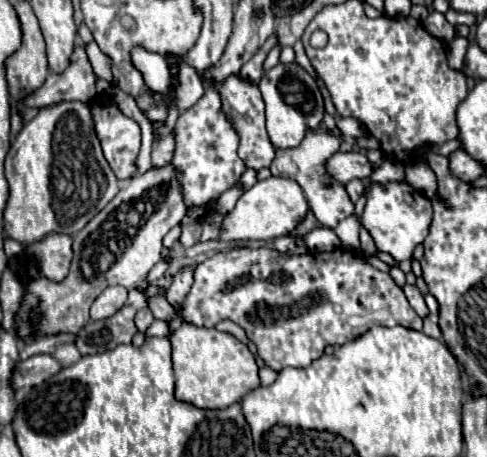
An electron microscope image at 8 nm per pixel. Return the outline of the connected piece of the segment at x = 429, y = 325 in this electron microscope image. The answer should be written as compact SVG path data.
M427 316L427 318L423 318L423 332L427 334L427 336L431 336L431 338L441 338L441 330L439 330L439 326L437 326L437 320L433 318L433 316Z

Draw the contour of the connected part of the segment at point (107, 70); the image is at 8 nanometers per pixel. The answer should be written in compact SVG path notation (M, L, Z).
M89 42L89 44L85 44L85 52L87 52L87 56L89 56L89 64L91 64L93 72L95 72L99 78L103 78L103 80L107 80L107 82L113 84L111 62L109 62L109 58L99 50L99 46L97 46L95 42Z

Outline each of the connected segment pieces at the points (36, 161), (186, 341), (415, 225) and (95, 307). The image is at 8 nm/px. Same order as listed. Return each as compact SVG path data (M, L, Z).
M63 100L45 106L31 122L23 126L5 158L5 178L9 182L9 200L5 206L5 234L13 240L19 240L21 244L41 240L49 232L79 232L119 192L117 176L109 168L101 152L99 138L95 134L91 106L79 100Z
M183 322L169 334L173 346L173 372L175 372L175 398L197 408L221 410L239 402L247 392L259 386L255 356L245 344L227 332L215 328L199 328Z
M387 182L371 186L361 222L375 240L377 248L381 252L389 252L397 262L401 262L411 260L413 248L425 240L431 224L431 214L431 200L425 194L409 188L405 182Z
M109 286L91 304L91 320L105 320L113 316L127 300L127 290L121 286Z

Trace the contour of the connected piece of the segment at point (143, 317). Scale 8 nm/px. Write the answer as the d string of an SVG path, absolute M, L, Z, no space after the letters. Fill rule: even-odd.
M147 308L135 314L135 326L137 326L139 332L145 332L145 330L153 324L153 320L155 320L155 318L153 318L153 314L151 314Z

